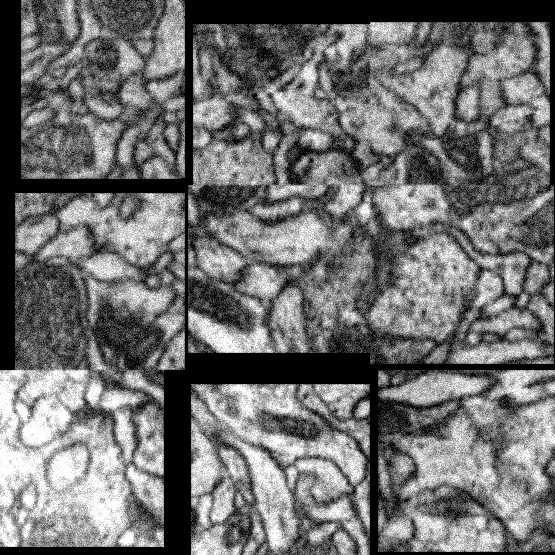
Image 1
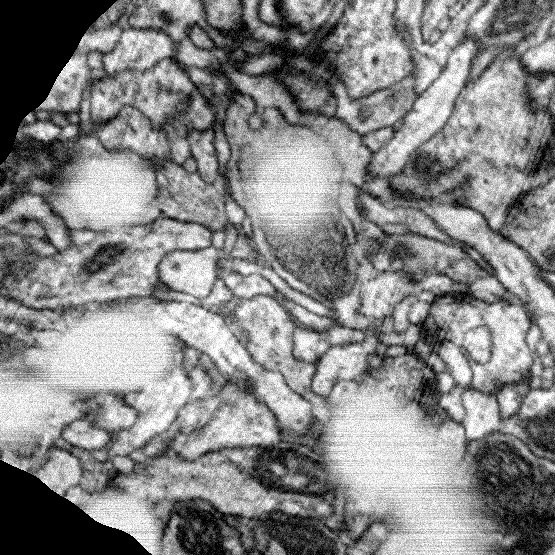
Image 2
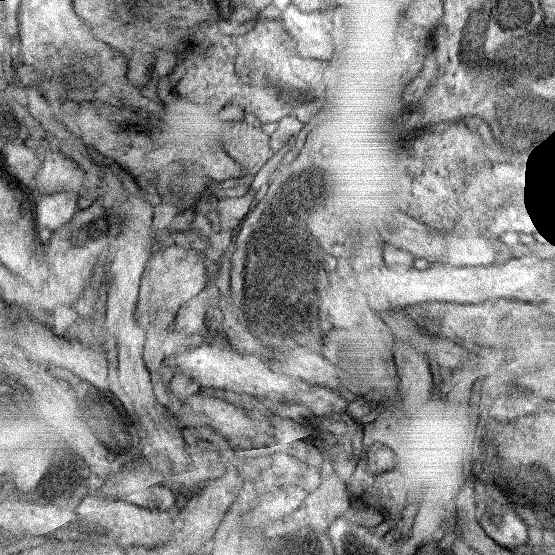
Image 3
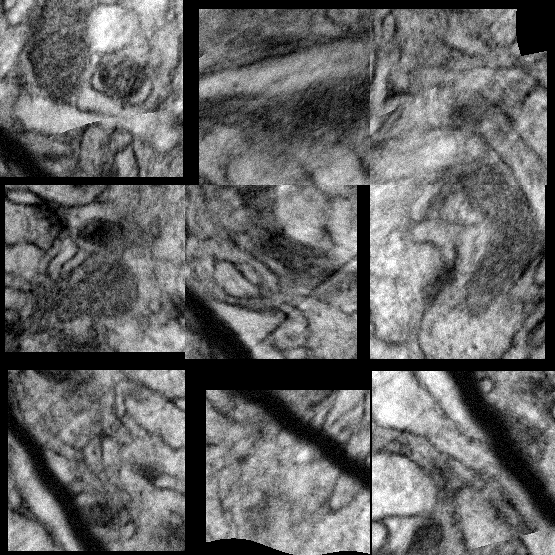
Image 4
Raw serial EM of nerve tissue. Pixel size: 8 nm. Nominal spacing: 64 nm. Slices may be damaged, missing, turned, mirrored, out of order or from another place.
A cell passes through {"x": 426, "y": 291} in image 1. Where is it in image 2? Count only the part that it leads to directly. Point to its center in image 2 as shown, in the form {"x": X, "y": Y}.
{"x": 368, "y": 46}

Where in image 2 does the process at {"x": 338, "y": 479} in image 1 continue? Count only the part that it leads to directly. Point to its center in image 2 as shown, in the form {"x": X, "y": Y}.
{"x": 191, "y": 272}

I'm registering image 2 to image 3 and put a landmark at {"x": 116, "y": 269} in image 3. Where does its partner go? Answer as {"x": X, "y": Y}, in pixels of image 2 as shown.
{"x": 214, "y": 352}

